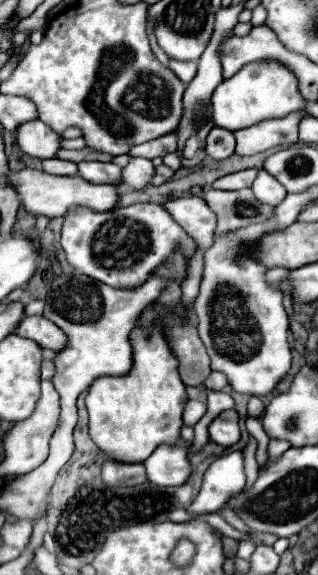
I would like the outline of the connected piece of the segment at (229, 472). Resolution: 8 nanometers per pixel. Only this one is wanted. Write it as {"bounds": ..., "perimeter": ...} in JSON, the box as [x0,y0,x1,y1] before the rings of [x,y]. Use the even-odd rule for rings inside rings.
{"bounds":[188,450,244,514],"perimeter":[[[232,450],[228,454],[218,456],[204,474],[202,488],[188,508],[192,514],[218,512],[224,504],[230,502],[244,488],[244,454],[240,450]]]}

